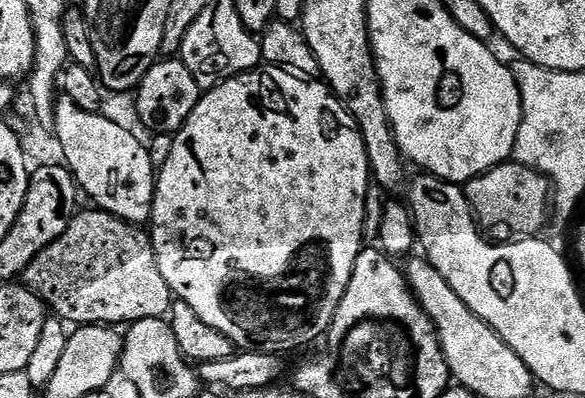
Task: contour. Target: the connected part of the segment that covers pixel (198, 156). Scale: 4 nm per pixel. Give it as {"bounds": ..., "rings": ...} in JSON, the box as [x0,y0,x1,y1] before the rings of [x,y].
{"bounds":[151,67,370,351],"rings":[[[272,67],[250,69],[247,73],[222,81],[213,89],[202,92],[195,111],[191,111],[187,123],[183,123],[183,127],[178,129],[174,136],[171,156],[157,173],[151,236],[159,271],[163,271],[163,279],[167,279],[167,287],[176,300],[187,303],[187,307],[192,307],[195,315],[199,315],[203,323],[215,327],[215,331],[223,331],[223,335],[227,335],[227,339],[231,339],[231,343],[238,350],[249,351],[249,333],[241,333],[237,325],[229,325],[229,317],[225,317],[225,309],[221,309],[221,281],[229,277],[229,269],[249,269],[249,273],[277,273],[277,269],[285,269],[285,261],[289,261],[289,253],[293,253],[297,245],[309,242],[309,237],[329,237],[329,241],[333,241],[333,265],[337,265],[337,285],[329,289],[329,297],[333,297],[333,306],[337,309],[343,299],[343,291],[347,291],[347,283],[351,283],[351,271],[355,271],[355,259],[359,259],[363,248],[365,200],[370,184],[369,155],[361,128],[324,80],[306,79],[285,69]]]}

